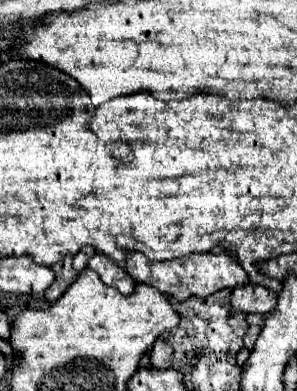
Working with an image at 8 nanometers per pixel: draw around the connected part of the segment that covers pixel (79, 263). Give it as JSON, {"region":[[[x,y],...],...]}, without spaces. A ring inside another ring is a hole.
{"region":[[[88,246],[88,248],[82,248],[76,256],[74,256],[74,268],[80,272],[80,270],[84,270],[86,266],[88,266],[88,260],[90,260],[90,256],[94,254],[96,250],[92,248],[92,246]]]}

